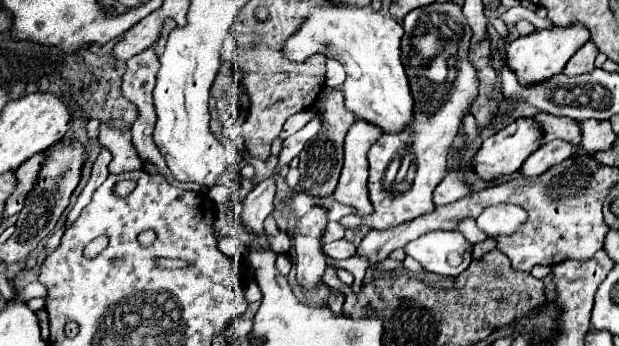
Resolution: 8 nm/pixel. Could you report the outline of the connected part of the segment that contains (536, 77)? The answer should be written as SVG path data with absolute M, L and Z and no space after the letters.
M581 23L561 27L553 25L551 29L535 29L533 33L525 37L517 37L513 43L507 47L507 65L517 73L521 83L541 83L555 73L563 71L565 63L589 41L589 31L581 27Z

